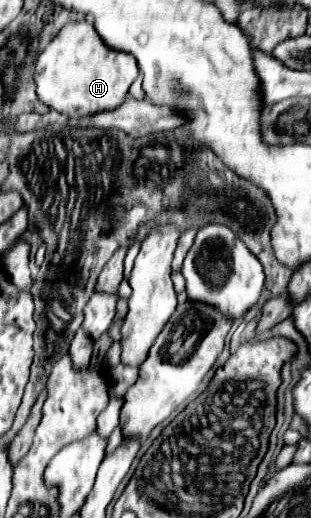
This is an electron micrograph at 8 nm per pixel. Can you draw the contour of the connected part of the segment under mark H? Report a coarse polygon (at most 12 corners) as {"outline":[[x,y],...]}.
{"outline":[[90,21],[40,53],[42,103],[70,119],[122,105],[138,73]]}

